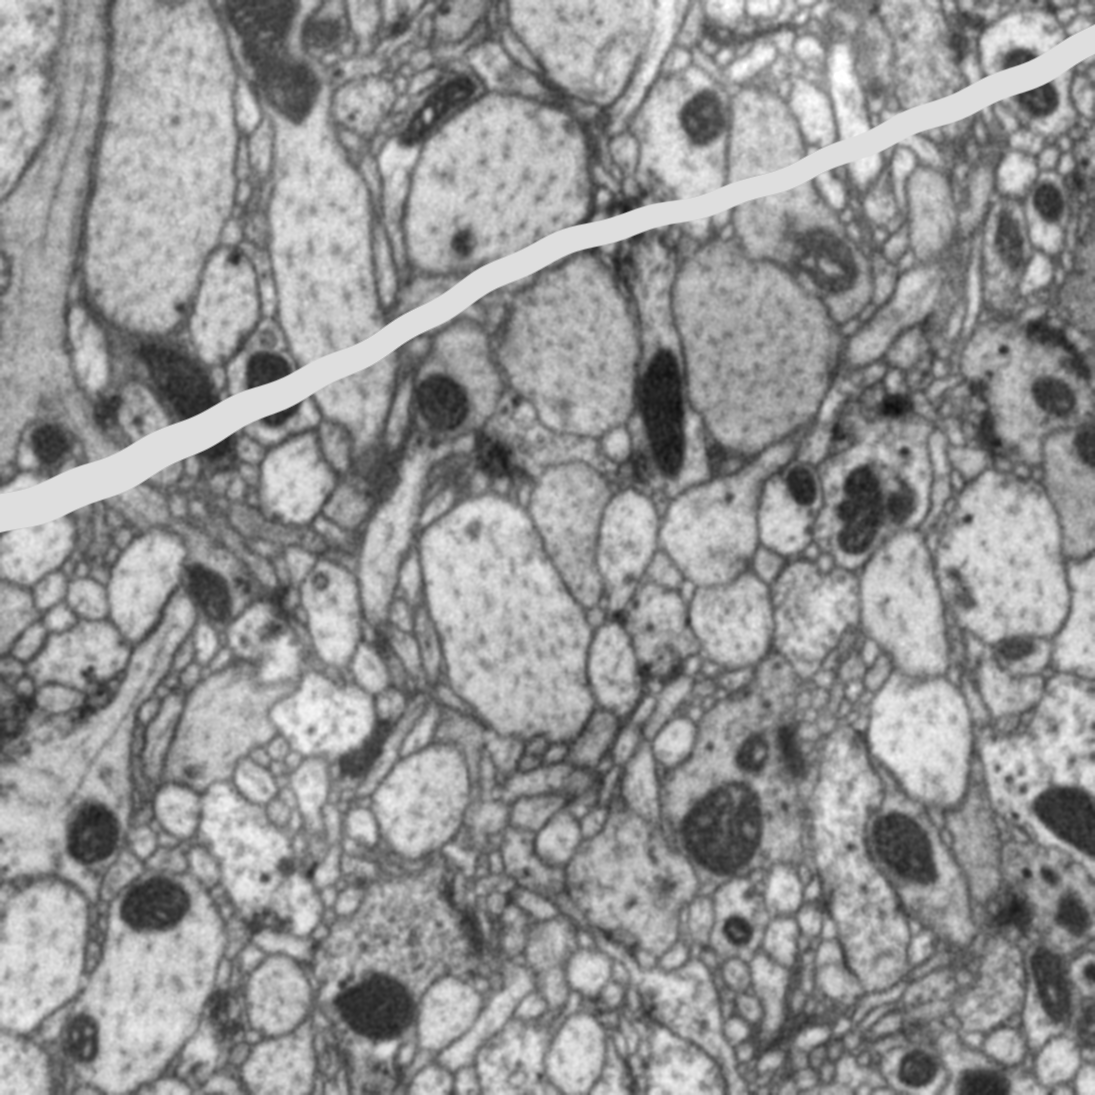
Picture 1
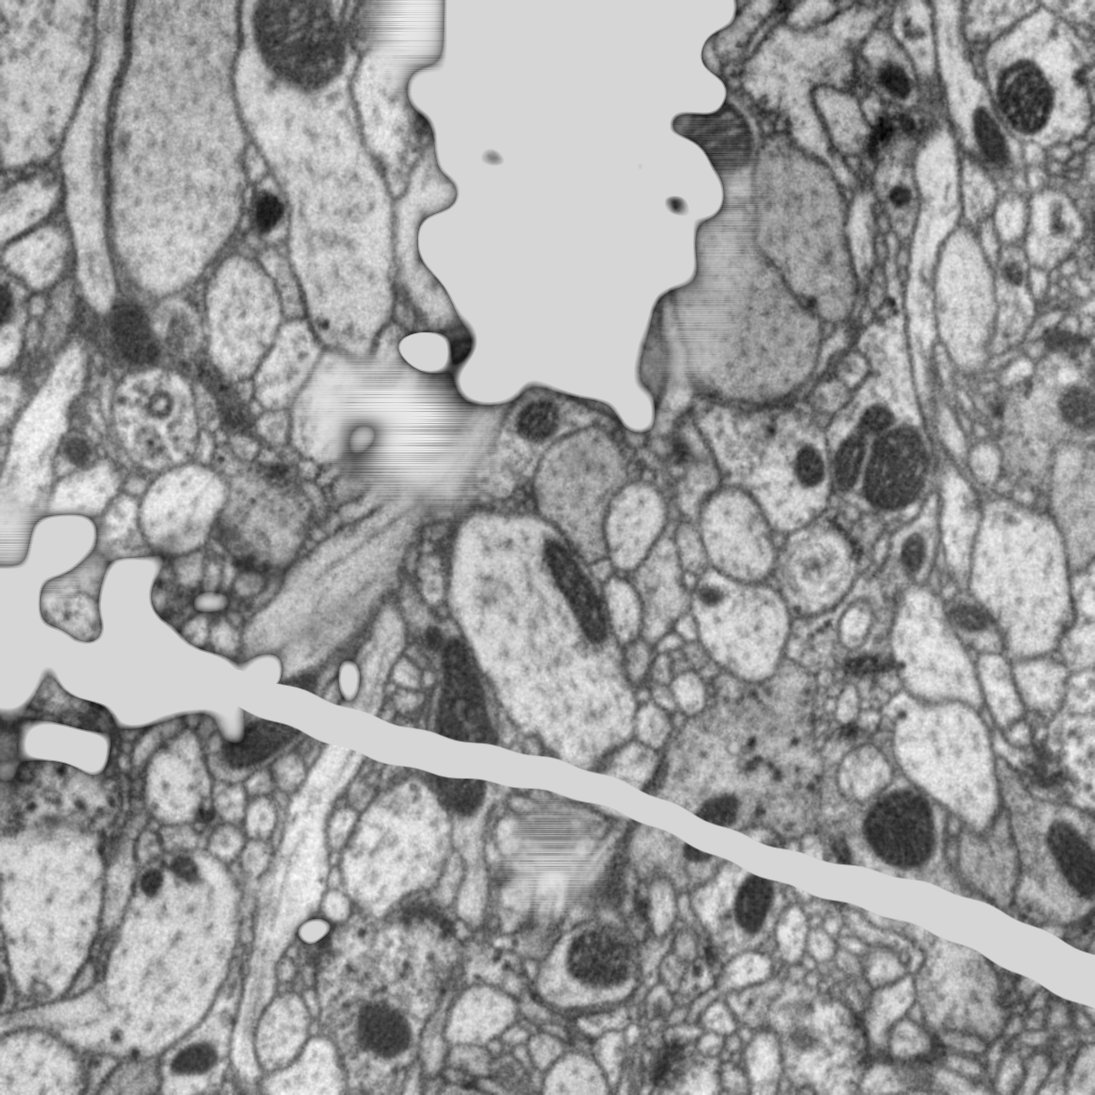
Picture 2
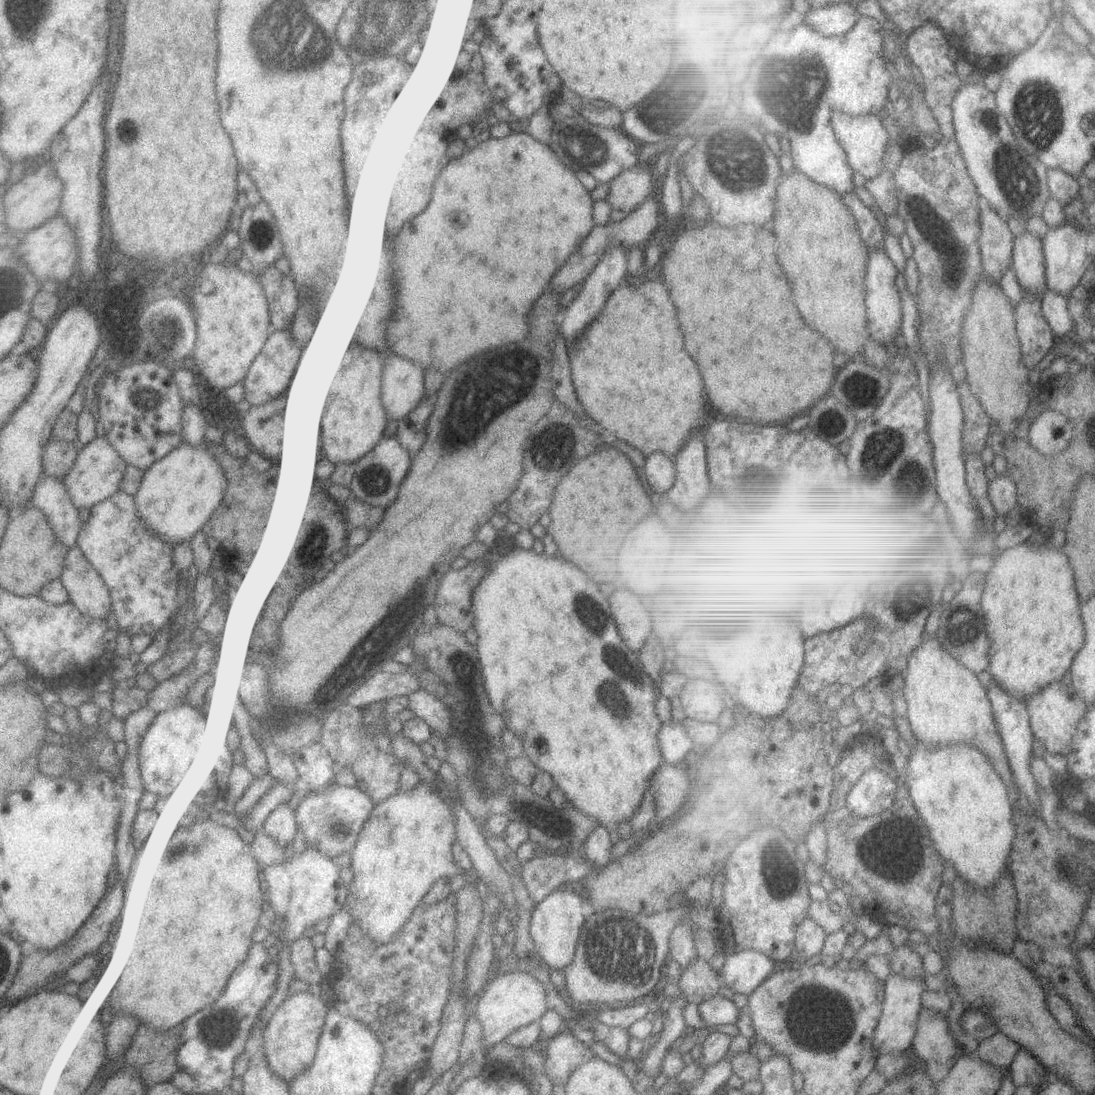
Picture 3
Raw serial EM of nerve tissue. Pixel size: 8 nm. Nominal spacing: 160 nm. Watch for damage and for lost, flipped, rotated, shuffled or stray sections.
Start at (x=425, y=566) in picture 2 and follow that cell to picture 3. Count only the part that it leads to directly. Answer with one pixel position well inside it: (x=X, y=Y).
(x=452, y=606)

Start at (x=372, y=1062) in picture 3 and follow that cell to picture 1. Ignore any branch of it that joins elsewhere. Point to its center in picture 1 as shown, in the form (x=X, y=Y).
(x=281, y=1069)

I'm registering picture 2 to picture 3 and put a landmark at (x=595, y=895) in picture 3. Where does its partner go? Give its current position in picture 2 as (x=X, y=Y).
(x=576, y=903)

